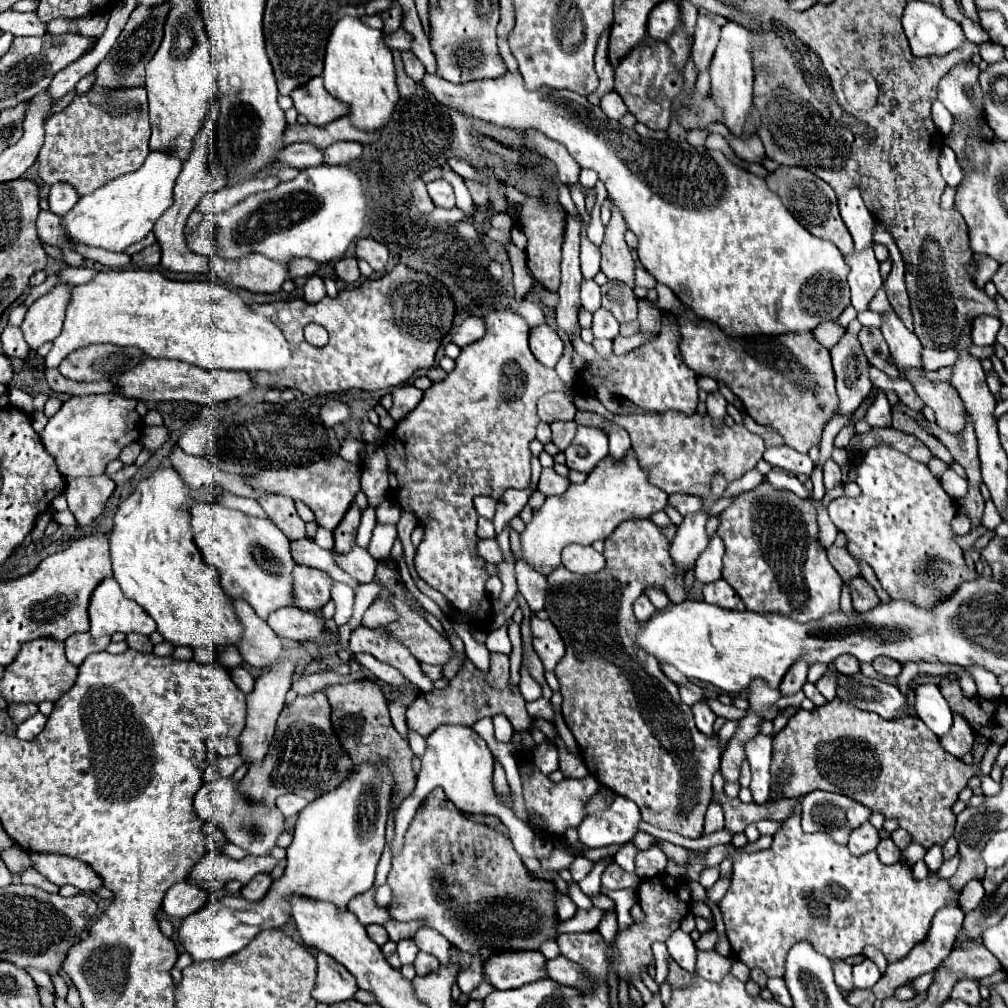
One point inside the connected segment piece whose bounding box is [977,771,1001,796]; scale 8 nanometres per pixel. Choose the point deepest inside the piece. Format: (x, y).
(988, 785)

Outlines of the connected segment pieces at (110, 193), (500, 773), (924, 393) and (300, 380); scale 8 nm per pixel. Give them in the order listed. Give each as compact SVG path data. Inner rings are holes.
M150 151L138 171L126 173L108 181L94 193L80 197L74 209L62 217L62 227L72 241L102 247L106 251L124 251L136 241L142 241L160 215L172 203L172 189L182 171L182 161L174 151Z
M494 763L494 787L496 787L496 793L500 793L502 797L508 797L510 789L508 789L508 783L506 783L506 775L504 775L504 767L498 763Z
M924 369L902 371L902 377L908 379L916 395L934 409L936 423L942 429L950 433L960 433L964 429L964 403L950 383L928 379Z
M396 265L386 277L378 281L366 281L358 289L342 289L338 299L324 297L318 303L306 303L302 299L296 301L280 301L280 303L270 303L276 309L266 309L268 305L254 305L254 311L270 317L286 335L286 341L290 343L292 349L292 363L288 369L278 371L278 373L264 373L264 371L254 371L250 373L260 387L290 387L296 391L302 391L306 395L326 395L326 393L338 393L338 391L348 391L348 389L362 389L362 391L376 391L376 389L388 389L406 383L418 369L430 369L434 363L436 349L442 341L442 337L450 331L452 317L454 317L454 301L446 287L442 283L436 283L432 277L412 271L404 265ZM286 309L290 313L290 321L282 323L280 321L280 311ZM308 323L320 323L328 335L330 341L328 345L312 347L302 339L302 329Z

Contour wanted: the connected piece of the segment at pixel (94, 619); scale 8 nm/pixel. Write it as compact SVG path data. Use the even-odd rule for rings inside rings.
M114 577L104 579L92 591L90 607L90 635L102 637L116 631L122 633L142 633L150 635L156 629L154 619L136 603L122 595L120 585Z

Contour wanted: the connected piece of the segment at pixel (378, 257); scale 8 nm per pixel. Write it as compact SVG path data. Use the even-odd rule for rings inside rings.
M360 239L356 243L358 259L366 259L374 271L384 271L388 263L388 249L374 239Z

